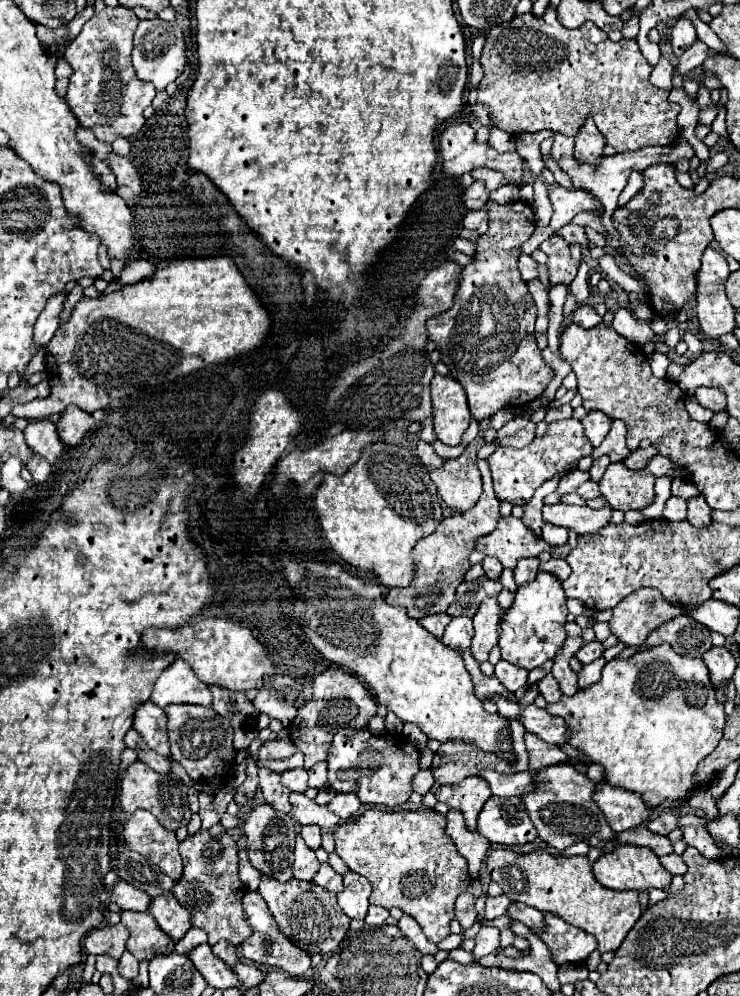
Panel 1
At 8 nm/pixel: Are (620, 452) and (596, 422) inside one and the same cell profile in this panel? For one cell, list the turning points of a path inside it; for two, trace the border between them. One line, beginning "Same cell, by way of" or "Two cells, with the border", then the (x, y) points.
Two cells, with the border (593, 447), (597, 447), (598, 445), (601, 445), (604, 442), (604, 439), (608, 436), (612, 423), (615, 420)

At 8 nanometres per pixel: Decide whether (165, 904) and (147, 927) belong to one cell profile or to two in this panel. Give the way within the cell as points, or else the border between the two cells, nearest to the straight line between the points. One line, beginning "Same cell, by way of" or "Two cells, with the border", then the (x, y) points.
Two cells, with the border (149, 912), (154, 916), (160, 929), (167, 933), (175, 942)

